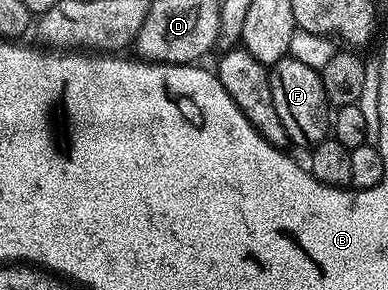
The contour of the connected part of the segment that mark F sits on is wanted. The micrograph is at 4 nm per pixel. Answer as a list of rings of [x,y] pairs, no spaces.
[[[286,56],[269,70],[269,79],[271,96],[275,96],[275,112],[279,112],[279,120],[283,120],[289,142],[312,148],[323,141],[331,130],[331,107],[325,98],[319,71],[307,68],[307,64],[299,64],[299,60]]]

